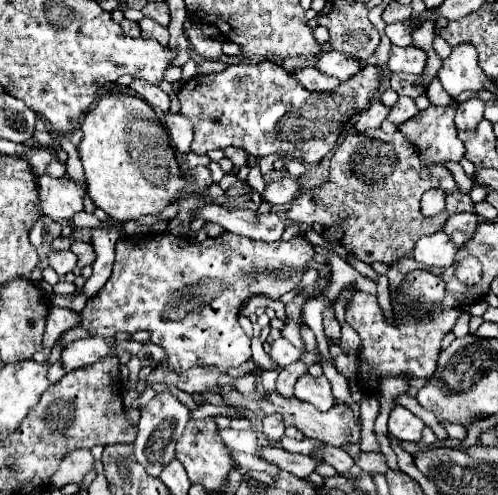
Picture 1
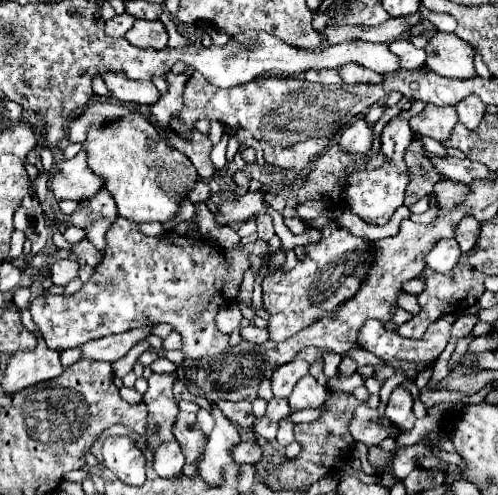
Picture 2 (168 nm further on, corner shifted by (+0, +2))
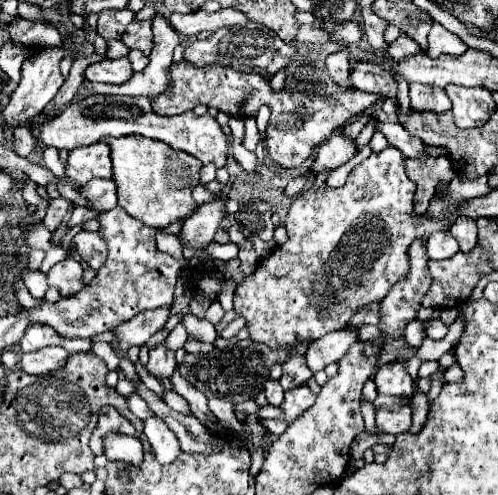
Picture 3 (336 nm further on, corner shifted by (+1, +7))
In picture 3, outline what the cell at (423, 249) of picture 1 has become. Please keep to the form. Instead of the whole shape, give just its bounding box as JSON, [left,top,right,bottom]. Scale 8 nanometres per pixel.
[427,231,459,259]

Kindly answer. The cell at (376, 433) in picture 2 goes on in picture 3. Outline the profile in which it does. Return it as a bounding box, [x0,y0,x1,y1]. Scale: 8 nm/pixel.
[377,405,411,433]

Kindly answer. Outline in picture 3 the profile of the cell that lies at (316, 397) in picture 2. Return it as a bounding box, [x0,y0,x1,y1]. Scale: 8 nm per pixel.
[281,385,315,425]

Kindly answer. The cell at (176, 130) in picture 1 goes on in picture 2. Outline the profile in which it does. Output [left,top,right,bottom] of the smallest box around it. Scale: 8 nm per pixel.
[150,72,188,128]

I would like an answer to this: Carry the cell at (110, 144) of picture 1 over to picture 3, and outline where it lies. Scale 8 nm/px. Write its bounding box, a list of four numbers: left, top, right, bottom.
[105,137,201,229]

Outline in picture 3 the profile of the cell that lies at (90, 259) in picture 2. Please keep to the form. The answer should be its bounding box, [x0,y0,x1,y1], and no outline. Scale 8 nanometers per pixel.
[75,231,107,269]

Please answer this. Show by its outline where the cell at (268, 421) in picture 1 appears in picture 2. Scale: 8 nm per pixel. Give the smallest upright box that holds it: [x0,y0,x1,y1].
[266,398,290,422]

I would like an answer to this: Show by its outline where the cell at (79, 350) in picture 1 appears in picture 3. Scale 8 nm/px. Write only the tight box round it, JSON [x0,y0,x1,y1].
[117,305,171,355]

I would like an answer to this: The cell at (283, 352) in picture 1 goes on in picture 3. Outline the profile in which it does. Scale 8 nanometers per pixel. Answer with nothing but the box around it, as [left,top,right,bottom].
[305,327,359,373]

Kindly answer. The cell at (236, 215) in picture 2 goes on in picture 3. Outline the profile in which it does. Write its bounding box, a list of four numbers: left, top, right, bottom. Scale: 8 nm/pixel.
[179,201,225,249]

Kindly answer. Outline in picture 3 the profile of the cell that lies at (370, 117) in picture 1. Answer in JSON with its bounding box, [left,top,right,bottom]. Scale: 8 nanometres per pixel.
[309,133,355,175]

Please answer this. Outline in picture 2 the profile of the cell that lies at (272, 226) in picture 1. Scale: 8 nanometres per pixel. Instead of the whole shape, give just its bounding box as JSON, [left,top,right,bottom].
[258,214,274,240]

